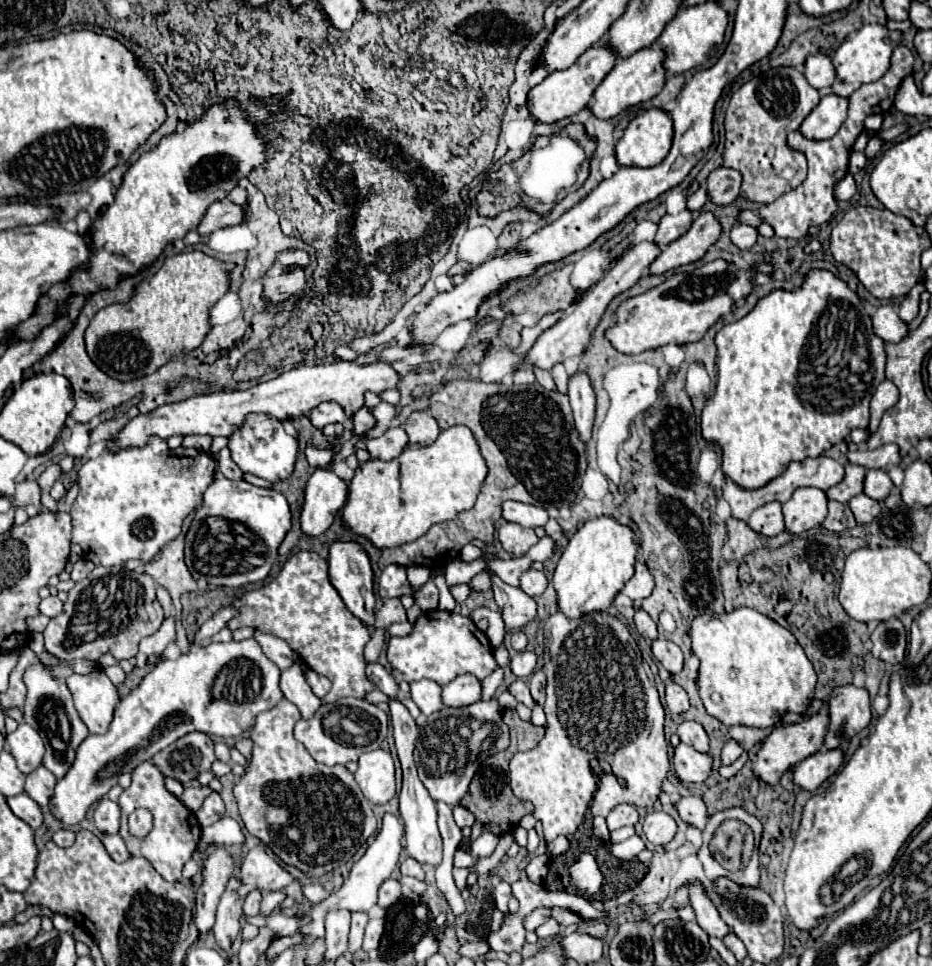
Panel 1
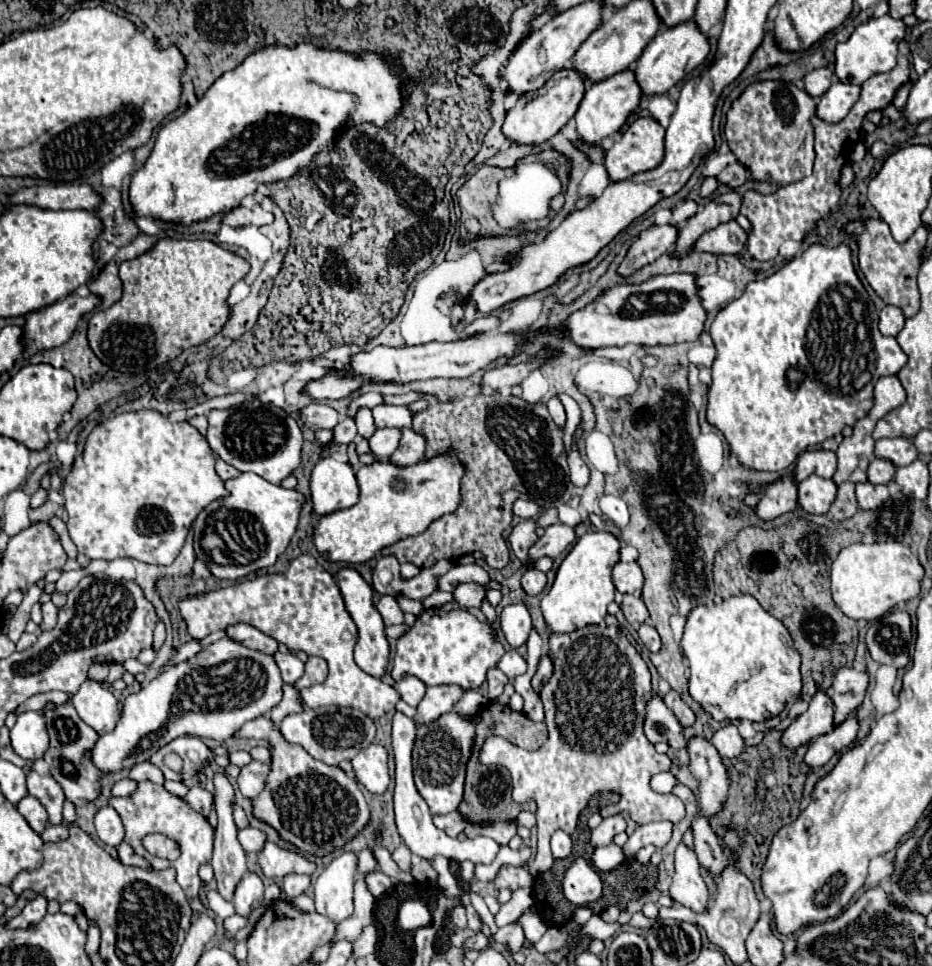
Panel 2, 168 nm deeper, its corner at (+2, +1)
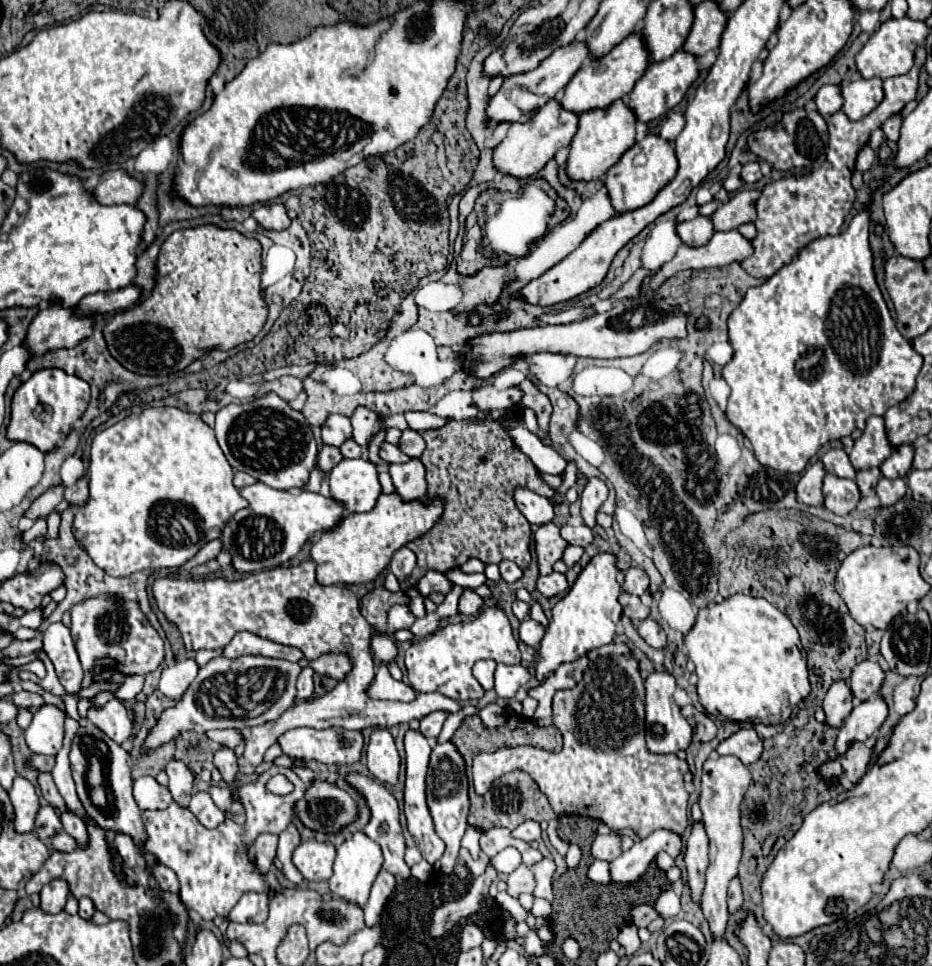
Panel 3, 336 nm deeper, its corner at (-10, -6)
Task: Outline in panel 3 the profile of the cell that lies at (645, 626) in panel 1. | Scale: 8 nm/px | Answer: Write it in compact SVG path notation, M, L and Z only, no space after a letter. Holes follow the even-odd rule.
M622 591L618 601L620 601L622 609L624 609L624 615L628 615L634 621L642 621L642 619L646 619L650 615L650 609L644 607L636 595L630 595L630 593Z

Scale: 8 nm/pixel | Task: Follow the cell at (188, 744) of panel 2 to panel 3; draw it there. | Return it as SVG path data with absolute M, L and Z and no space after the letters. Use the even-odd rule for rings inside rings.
M170 761L166 767L166 773L170 777L168 789L172 793L172 799L180 807L186 807L190 801L190 795L192 795L192 781L194 781L190 769L182 761Z

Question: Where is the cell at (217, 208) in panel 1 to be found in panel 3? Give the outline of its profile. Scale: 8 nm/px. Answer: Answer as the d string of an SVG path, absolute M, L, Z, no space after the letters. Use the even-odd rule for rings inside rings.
M258 205L252 215L258 219L258 223L264 229L274 229L274 231L282 231L290 227L290 217L286 215L286 207L284 205Z

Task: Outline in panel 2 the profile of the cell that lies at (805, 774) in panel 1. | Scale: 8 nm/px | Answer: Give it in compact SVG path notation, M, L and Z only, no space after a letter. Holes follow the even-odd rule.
M856 716L848 718L844 724L834 726L832 732L818 736L806 752L804 762L808 762L808 766L812 770L822 768L824 764L830 762L830 758L842 750L846 750L854 740L856 740L856 732L858 732L858 720Z

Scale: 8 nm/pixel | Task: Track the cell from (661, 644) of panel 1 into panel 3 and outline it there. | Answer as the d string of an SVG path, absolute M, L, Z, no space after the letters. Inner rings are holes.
M646 617L644 621L638 623L636 629L638 629L640 637L642 637L650 647L654 647L654 649L662 649L662 647L666 647L666 633L662 631L662 627L660 627L654 619Z

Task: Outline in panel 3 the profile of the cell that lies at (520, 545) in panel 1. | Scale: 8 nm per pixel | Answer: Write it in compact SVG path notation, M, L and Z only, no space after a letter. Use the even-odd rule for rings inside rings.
M554 523L542 525L536 535L536 553L538 553L538 565L540 565L540 575L552 573L552 565L562 559L564 549L568 547L568 541L562 539L560 529Z

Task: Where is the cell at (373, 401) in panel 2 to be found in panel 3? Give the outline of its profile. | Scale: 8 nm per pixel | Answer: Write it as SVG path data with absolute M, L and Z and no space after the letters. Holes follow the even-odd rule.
M358 407L352 415L352 427L354 427L354 435L352 439L358 445L368 445L368 439L376 433L376 425L378 425L378 415L366 407Z

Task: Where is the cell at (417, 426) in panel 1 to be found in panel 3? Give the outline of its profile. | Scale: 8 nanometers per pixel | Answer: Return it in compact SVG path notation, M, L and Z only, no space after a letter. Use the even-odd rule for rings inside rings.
M412 459L404 465L390 465L390 475L396 487L396 493L402 501L418 501L426 497L426 479L424 465L420 459Z

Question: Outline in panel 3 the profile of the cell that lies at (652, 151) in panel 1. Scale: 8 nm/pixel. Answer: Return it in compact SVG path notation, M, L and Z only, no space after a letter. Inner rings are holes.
M648 133L642 141L638 141L634 147L630 147L622 155L622 159L606 173L604 185L608 189L608 197L612 201L616 215L648 205L656 197L656 193L674 179L676 169L678 169L678 161L676 161L674 147L668 141L664 141L662 137Z

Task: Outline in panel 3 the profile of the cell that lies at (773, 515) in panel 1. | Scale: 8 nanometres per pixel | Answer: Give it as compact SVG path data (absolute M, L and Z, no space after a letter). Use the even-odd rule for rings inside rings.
M816 461L814 465L810 465L802 479L796 485L796 495L800 503L806 505L822 505L824 495L822 495L822 479L824 479L826 471L824 471L824 463Z

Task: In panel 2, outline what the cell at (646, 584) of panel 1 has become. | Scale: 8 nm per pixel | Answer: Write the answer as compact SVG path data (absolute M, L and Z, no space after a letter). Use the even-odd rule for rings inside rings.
M618 562L612 570L614 586L622 594L634 594L644 586L644 574L636 562Z

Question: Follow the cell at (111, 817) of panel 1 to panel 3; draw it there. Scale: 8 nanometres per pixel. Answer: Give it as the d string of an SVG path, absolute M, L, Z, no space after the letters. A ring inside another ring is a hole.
M116 833L114 843L116 843L116 849L118 849L124 865L126 867L136 867L136 863L138 863L138 847L134 845L132 837L122 835L122 833Z

